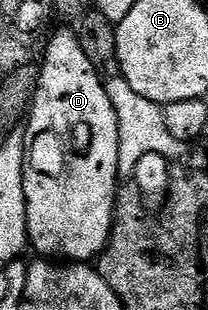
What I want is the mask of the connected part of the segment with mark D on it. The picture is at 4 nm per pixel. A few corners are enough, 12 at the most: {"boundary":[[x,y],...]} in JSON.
{"boundary":[[73,31],[24,124],[26,234],[90,262],[113,230],[118,115]]}

